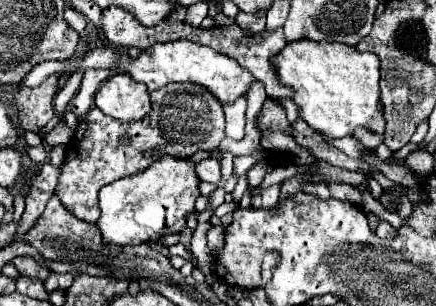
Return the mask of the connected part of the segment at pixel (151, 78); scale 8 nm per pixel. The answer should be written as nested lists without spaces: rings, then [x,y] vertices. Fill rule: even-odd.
[[[178,40],[178,42],[170,42],[170,44],[156,44],[154,48],[150,48],[150,52],[140,52],[138,60],[130,60],[128,54],[120,54],[118,50],[112,50],[110,46],[100,46],[94,50],[84,52],[82,56],[74,56],[68,60],[56,60],[56,62],[40,62],[36,64],[22,80],[22,86],[26,88],[38,88],[46,78],[56,76],[62,82],[68,80],[76,70],[92,70],[92,68],[122,68],[126,70],[134,80],[142,82],[148,86],[150,92],[170,84],[170,82],[190,82],[190,84],[198,84],[202,88],[206,88],[210,94],[218,96],[218,100],[222,104],[232,104],[236,102],[236,98],[246,96],[246,92],[252,86],[252,76],[250,72],[246,72],[234,58],[228,58],[216,50],[212,50],[210,46],[202,46],[202,44],[194,44],[188,40]]]

